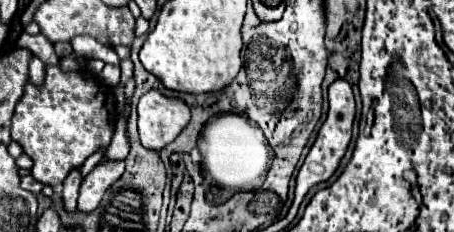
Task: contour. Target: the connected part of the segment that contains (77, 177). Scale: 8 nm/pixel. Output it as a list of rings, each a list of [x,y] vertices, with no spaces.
[[[71,171],[69,177],[63,183],[63,191],[61,191],[61,201],[67,213],[73,213],[75,205],[77,205],[77,193],[79,193],[79,185],[81,185],[81,173],[79,171]]]

